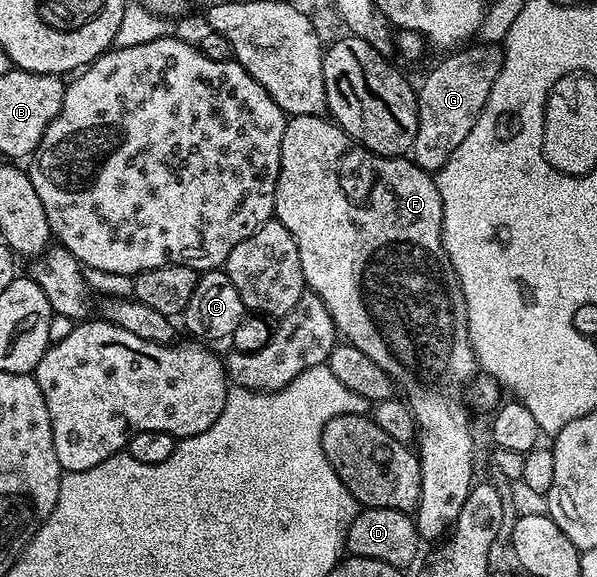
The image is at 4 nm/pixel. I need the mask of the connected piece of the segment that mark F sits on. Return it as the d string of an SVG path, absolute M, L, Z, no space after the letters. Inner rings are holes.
M293 116L285 123L284 133L282 134L282 154L280 155L280 173L278 174L278 182L276 183L276 207L274 209L274 216L275 219L282 222L282 226L286 226L286 230L290 230L290 234L294 234L294 242L298 242L298 262L302 262L302 274L304 275L305 285L307 285L315 296L322 298L326 310L330 310L330 318L334 318L334 326L336 327L337 333L339 333L347 343L353 344L358 350L362 350L362 354L366 354L366 358L378 362L378 366L382 366L382 370L386 370L386 374L392 379L397 389L399 389L401 393L405 392L403 395L406 397L406 403L415 420L415 427L418 429L418 443L420 442L420 448L418 447L418 455L420 457L420 501L417 502L414 509L417 534L419 539L424 542L426 542L426 540L436 539L436 541L439 541L441 537L455 525L458 514L462 514L462 506L466 502L466 498L470 494L474 483L474 477L472 477L472 420L468 417L470 408L466 403L465 390L469 381L477 375L478 361L476 359L476 351L472 349L470 334L468 333L468 311L466 310L464 295L462 294L462 286L458 282L458 274L454 270L454 266L450 262L450 258L446 254L444 243L442 242L442 198L438 194L438 186L436 185L433 173L419 168L415 160L411 158L405 158L404 156L380 156L376 152L371 152L369 148L363 148L361 144L357 144L356 141L348 137L335 122L324 116Z

